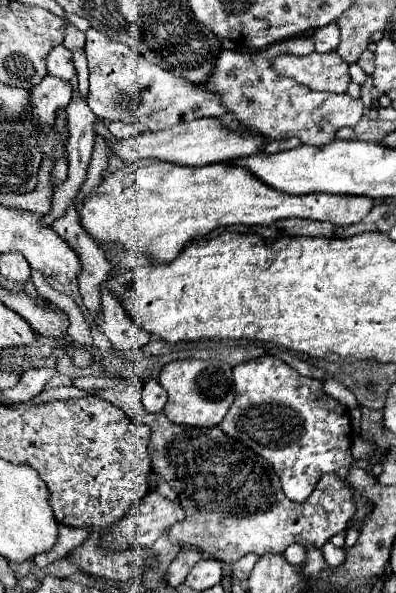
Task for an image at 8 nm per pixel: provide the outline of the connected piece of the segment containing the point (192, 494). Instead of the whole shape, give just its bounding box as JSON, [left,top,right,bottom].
[72,377,356,577]

